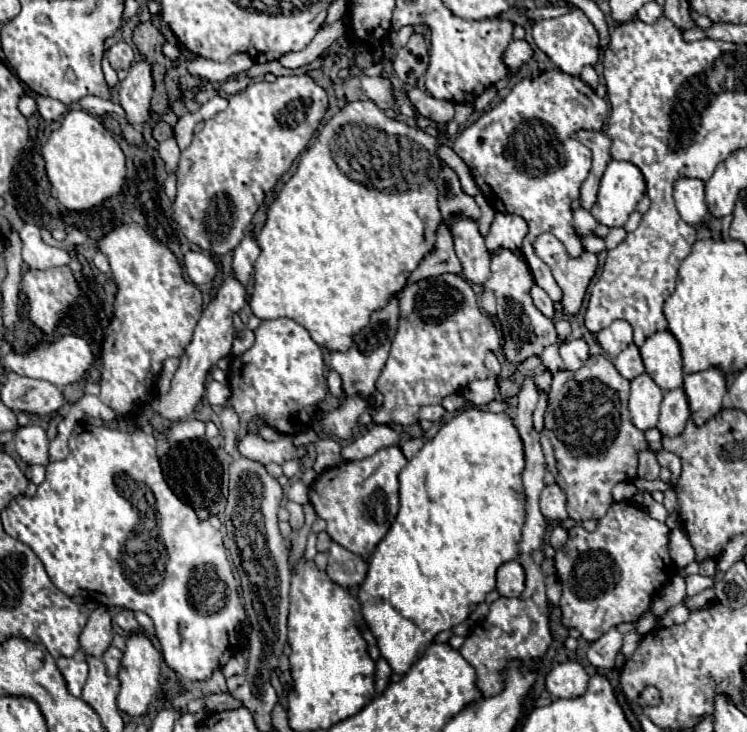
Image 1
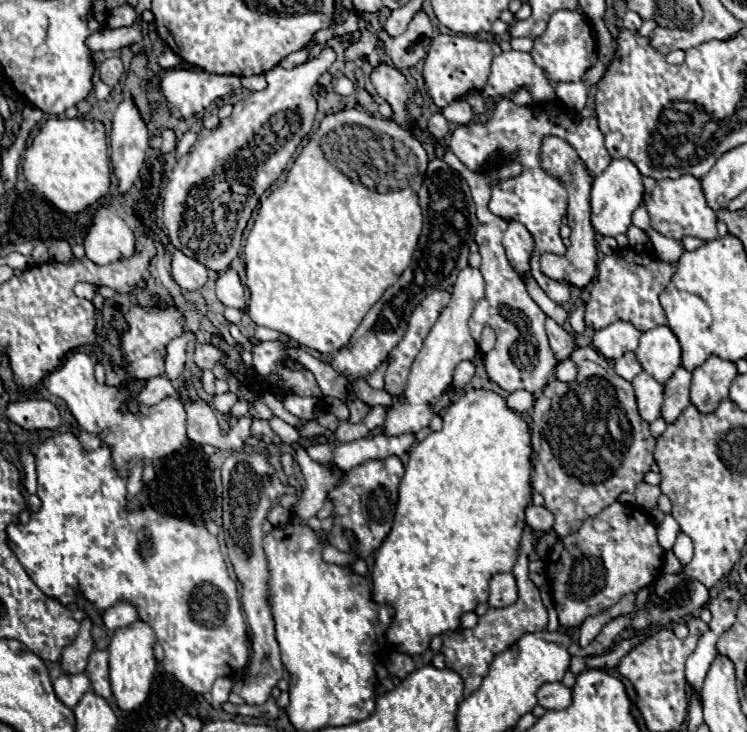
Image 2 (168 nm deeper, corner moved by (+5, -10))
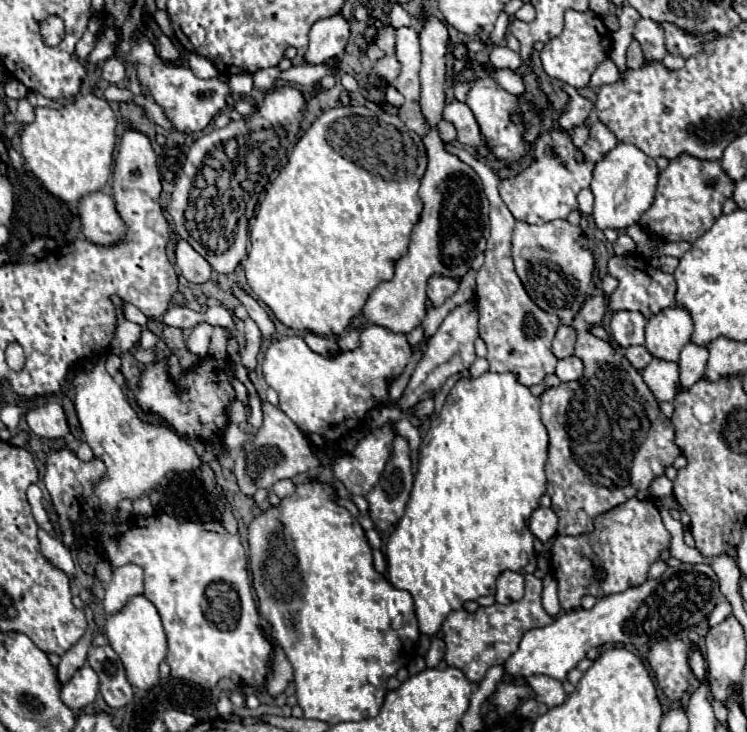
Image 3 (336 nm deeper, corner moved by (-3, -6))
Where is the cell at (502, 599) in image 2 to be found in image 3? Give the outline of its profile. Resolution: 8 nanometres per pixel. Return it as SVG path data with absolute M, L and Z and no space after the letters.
M503 571L497 579L497 603L513 603L523 597L523 575L515 571Z

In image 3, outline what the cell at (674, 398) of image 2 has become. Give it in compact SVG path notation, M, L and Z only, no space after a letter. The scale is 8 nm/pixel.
M689 341L681 349L679 373L681 373L681 387L683 389L689 389L697 379L701 379L705 375L707 357L709 357L709 351L705 345L695 345Z

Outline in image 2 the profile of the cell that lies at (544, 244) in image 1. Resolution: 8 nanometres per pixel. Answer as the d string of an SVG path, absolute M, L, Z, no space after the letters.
M545 137L543 139L541 161L543 161L545 171L557 175L567 185L567 191L569 191L567 219L569 219L569 227L571 227L571 245L567 247L567 251L563 255L543 253L541 261L539 261L541 271L559 283L567 283L573 287L585 287L593 279L595 263L597 263L597 247L595 247L595 239L593 239L595 231L591 227L591 183L593 183L593 177L589 175L585 163L577 155L577 151L565 139L559 139L559 137Z

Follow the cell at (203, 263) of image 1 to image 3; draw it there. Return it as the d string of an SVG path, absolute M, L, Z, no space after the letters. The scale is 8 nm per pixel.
M179 241L177 249L175 249L175 257L177 257L177 271L191 283L205 283L209 281L213 269L209 267L209 263L187 243L187 241Z

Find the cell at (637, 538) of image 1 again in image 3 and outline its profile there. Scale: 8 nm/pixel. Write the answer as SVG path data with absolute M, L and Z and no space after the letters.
M637 497L599 515L595 521L595 531L591 535L577 535L577 537L557 535L551 545L551 569L553 569L553 575L559 583L559 601L561 601L563 611L577 609L581 605L579 601L583 595L601 597L601 595L619 593L619 591L629 589L633 579L647 579L649 565L659 557L659 553L665 547L669 547L669 543L671 543L671 535L661 521L657 505L649 499L639 501Z

